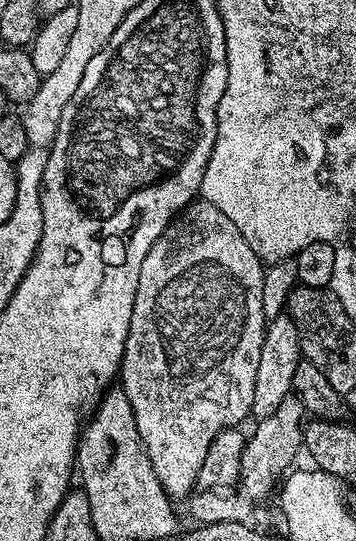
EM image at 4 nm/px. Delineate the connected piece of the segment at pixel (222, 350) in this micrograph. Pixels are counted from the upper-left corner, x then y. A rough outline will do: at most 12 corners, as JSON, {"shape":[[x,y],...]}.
{"shape":[[211,203],[139,270],[120,388],[171,499],[253,412],[265,269]]}

